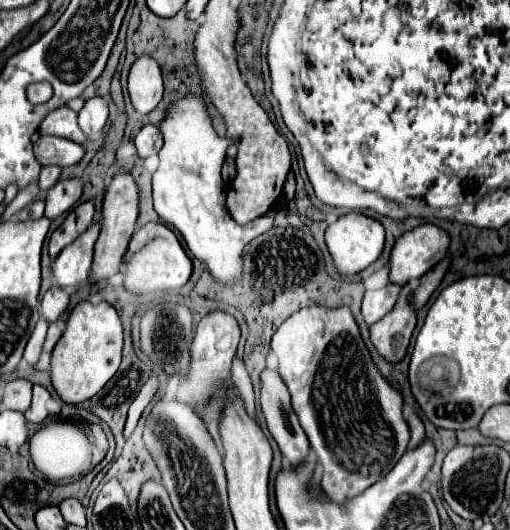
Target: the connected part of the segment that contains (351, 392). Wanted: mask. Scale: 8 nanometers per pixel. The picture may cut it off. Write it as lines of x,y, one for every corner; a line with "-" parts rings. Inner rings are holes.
309,305
299,309
275,331
271,351
277,357
279,375
291,391
293,409
301,427
307,433
311,447
317,451
323,467
321,487
329,497
333,497
335,503
345,505
389,473
389,469
393,469
405,453
409,443
409,425
403,419
403,397
373,363
349,307
327,309
321,305

